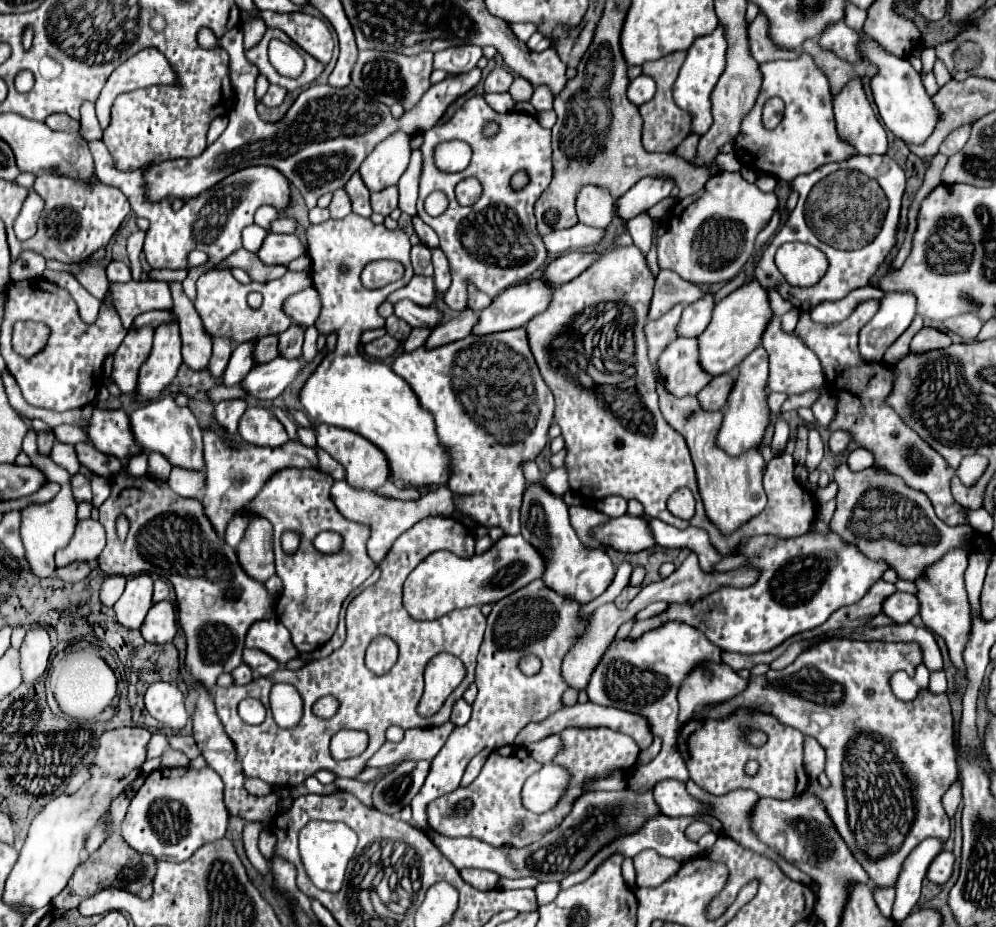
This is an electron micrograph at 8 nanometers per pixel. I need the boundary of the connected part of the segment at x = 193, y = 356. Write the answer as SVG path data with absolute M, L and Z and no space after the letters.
M168 282L172 300L174 300L174 314L180 318L180 334L182 334L182 358L184 364L190 366L194 372L208 370L208 362L212 356L212 338L202 330L202 320L198 312L194 312L192 302L182 292L180 282Z

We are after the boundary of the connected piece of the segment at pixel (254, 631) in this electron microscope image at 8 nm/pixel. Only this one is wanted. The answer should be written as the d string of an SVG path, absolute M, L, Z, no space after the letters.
M258 620L246 634L246 648L266 650L280 664L298 656L298 650L290 642L290 632L278 620Z

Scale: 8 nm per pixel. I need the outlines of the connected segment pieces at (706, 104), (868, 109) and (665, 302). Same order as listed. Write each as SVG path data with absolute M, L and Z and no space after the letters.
M722 28L714 30L708 36L696 38L694 44L688 48L686 62L680 68L678 80L674 82L674 102L678 108L686 110L692 116L692 134L704 134L712 126L712 112L710 112L710 92L718 82L724 70L724 54L726 54L726 38Z
M850 78L850 82L846 82L846 86L838 94L834 94L832 104L834 104L838 134L846 142L856 146L858 154L886 154L886 150L888 150L886 130L872 110L872 104L870 104L870 100L864 92L864 86L862 86L862 78Z
M660 270L658 278L656 278L656 286L654 286L654 296L650 302L648 320L660 318L674 304L696 302L698 296L702 296L702 294L704 292L698 286L682 280L678 274L674 274L670 270Z

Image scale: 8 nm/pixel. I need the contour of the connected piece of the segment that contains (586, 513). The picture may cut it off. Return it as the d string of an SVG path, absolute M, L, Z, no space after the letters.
M570 506L570 522L574 532L578 534L578 538L582 540L584 546L588 548L600 548L606 550L606 546L602 546L600 542L594 542L594 538L590 538L590 530L594 530L594 526L602 526L602 522L608 522L610 516L598 512L596 508L590 506Z

